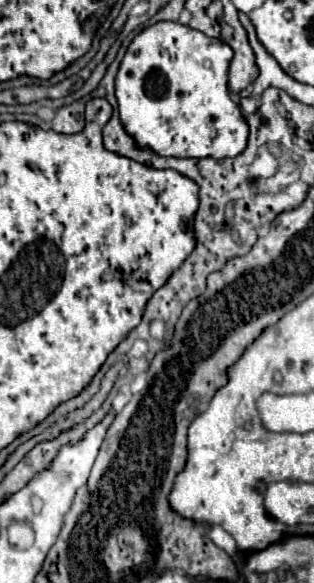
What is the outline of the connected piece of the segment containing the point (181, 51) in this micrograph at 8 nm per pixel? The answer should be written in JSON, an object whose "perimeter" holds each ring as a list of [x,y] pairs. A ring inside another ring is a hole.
{"perimeter":[[[156,22],[144,28],[131,41],[116,76],[116,98],[120,106],[120,120],[126,132],[134,136],[138,146],[148,146],[160,156],[176,156],[176,158],[238,156],[246,148],[250,130],[242,116],[240,106],[232,100],[228,90],[228,66],[232,56],[234,50],[226,42],[210,38],[178,22]]]}

